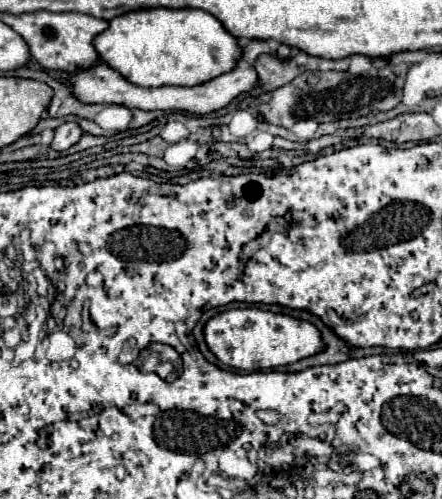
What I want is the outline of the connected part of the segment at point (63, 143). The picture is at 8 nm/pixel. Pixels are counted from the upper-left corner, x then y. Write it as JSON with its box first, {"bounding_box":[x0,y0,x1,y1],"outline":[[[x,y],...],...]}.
{"bounding_box":[51,122,83,150],"outline":[[[65,122],[55,130],[55,138],[53,138],[51,148],[53,150],[67,150],[79,142],[81,134],[83,134],[83,130],[77,122]]]}

